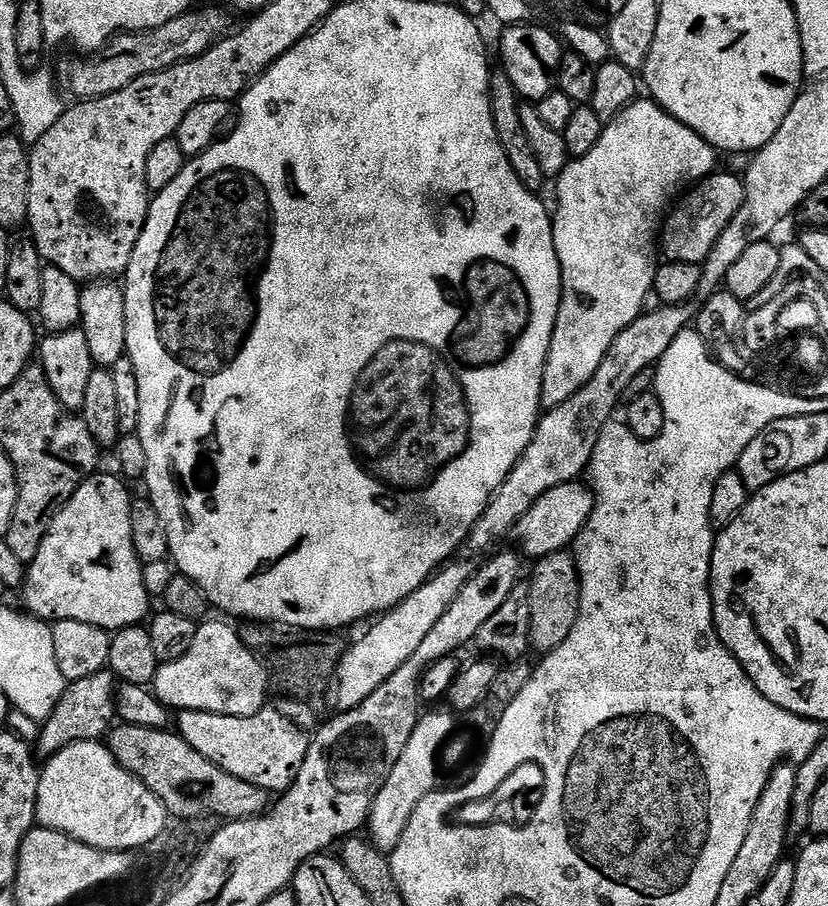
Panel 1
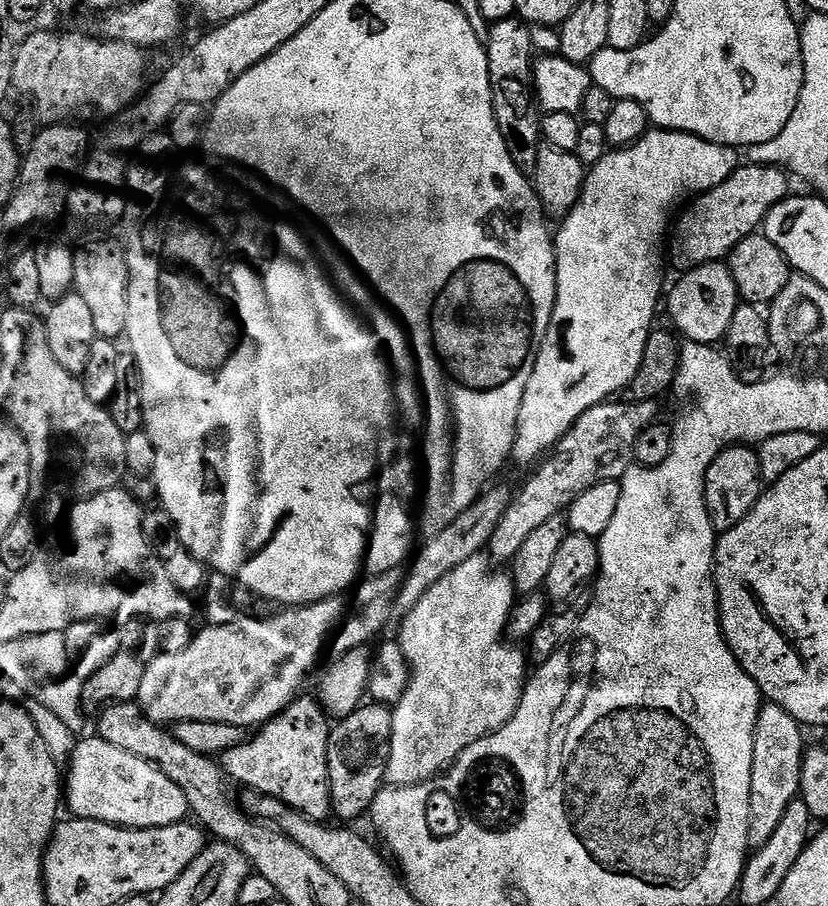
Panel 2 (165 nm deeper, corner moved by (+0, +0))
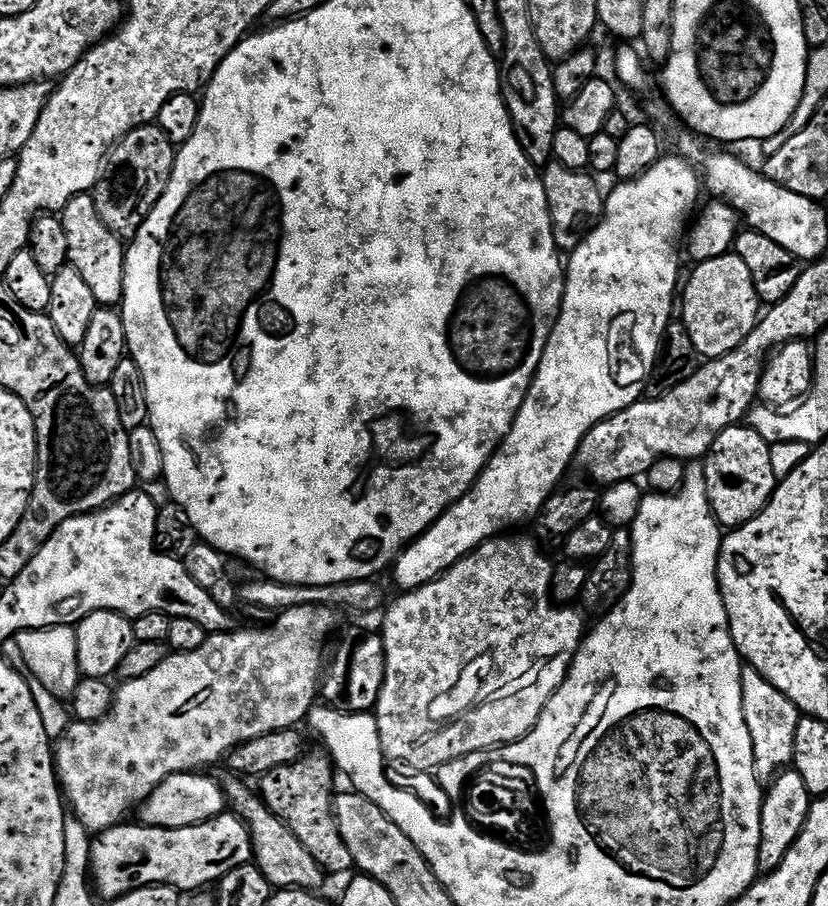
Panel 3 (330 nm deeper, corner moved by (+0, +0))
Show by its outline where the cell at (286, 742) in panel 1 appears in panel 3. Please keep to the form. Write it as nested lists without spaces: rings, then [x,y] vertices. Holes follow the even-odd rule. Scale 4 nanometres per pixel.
[[[309,751],[294,762],[278,766],[265,776],[259,777],[258,791],[264,805],[288,826],[294,838],[298,838],[298,842],[302,842],[306,850],[310,850],[314,862],[318,862],[325,874],[348,871],[351,873],[354,865],[350,858],[350,849],[347,848],[346,842],[342,842],[342,834],[336,821],[334,791],[332,792],[334,765],[327,751],[319,751]]]

